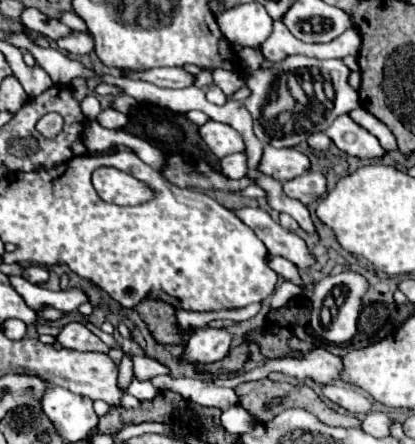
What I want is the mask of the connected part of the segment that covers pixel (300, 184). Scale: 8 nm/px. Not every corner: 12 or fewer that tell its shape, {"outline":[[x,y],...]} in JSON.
{"outline":[[309,172],[285,182],[289,198],[303,204],[327,190],[323,172]]}

